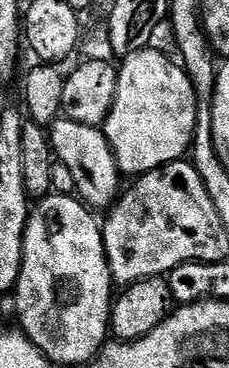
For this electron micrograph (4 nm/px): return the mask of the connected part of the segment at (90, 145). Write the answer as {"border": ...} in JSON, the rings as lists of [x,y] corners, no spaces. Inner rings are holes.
{"border":[[[56,118],[51,121],[47,134],[59,167],[64,169],[70,184],[76,187],[75,195],[89,209],[111,209],[114,201],[121,195],[120,180],[122,181],[122,178],[118,173],[116,160],[112,156],[112,150],[108,147],[108,140],[105,139],[103,131],[90,124]]]}

